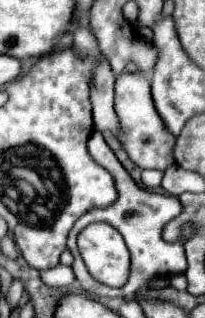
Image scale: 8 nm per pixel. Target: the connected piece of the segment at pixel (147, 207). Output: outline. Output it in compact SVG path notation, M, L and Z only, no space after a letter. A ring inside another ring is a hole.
M94 131L90 135L90 141L88 141L88 153L90 157L102 165L112 177L114 177L114 183L116 183L116 191L118 191L118 199L110 205L110 207L94 207L90 211L86 211L86 215L82 215L70 235L68 235L68 249L72 251L74 255L74 263L72 263L72 269L76 273L76 279L80 283L80 287L84 291L90 291L90 293L96 293L100 297L122 297L122 299L134 299L134 293L148 283L148 279L152 277L158 277L158 275L176 275L176 273L184 273L186 271L186 255L184 255L184 247L182 241L174 241L174 243L166 243L162 239L162 227L180 215L182 211L182 205L178 201L178 197L170 195L158 195L158 193L150 193L146 189L140 189L132 177L126 173L126 169L120 165L120 161L116 159L116 155L112 153L112 149L106 145L104 137L100 131ZM90 223L110 223L116 231L122 233L128 249L130 249L130 255L132 255L132 271L130 271L130 279L124 287L120 289L114 289L114 287L106 287L106 285L92 285L92 275L88 273L82 257L80 257L80 251L76 247L76 237L78 233L88 227Z

